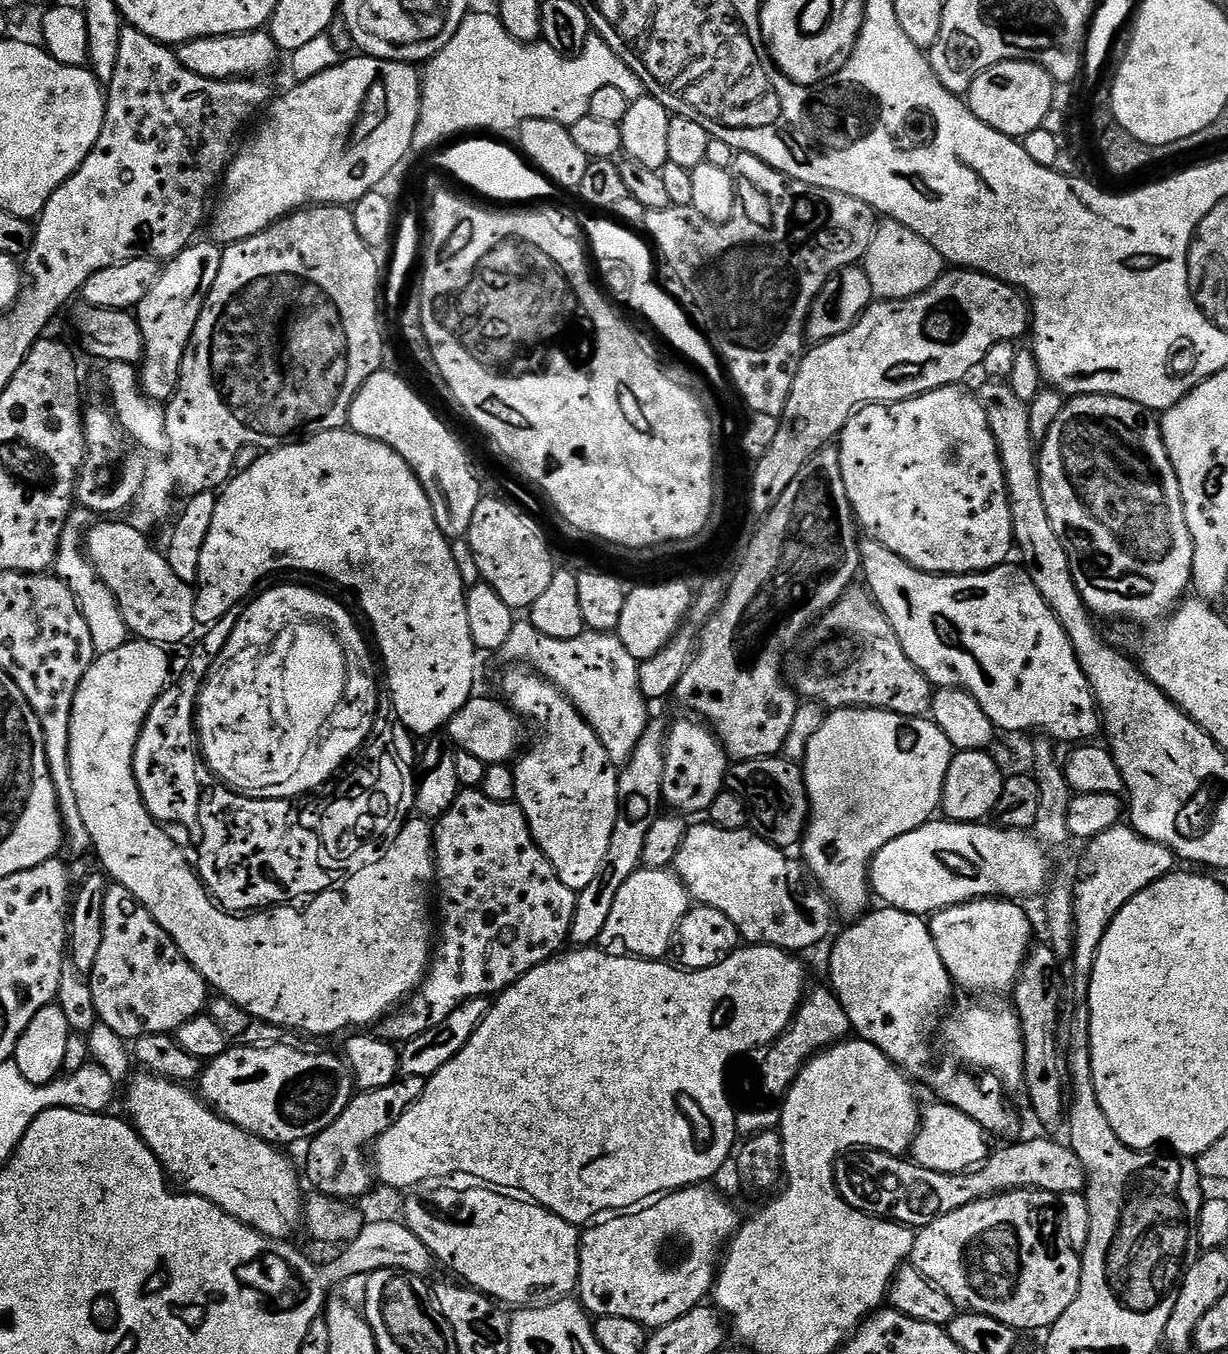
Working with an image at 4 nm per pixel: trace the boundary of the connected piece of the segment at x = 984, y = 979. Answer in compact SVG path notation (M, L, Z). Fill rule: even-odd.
M993 898L990 900L972 900L968 904L959 904L934 912L930 917L930 927L934 946L938 946L938 955L942 957L942 966L946 966L952 975L953 985L968 992L1005 992L1015 989L1020 979L1024 961L1028 959L1033 947L1032 920L1024 913L1025 905L1015 900Z

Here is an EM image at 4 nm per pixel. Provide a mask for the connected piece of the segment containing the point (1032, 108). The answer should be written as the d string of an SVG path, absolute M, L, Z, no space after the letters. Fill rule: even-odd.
M1003 60L976 76L966 93L966 103L986 126L1013 138L1023 138L1035 128L1043 128L1046 114L1054 106L1052 88L1052 75L1042 66L1028 60Z

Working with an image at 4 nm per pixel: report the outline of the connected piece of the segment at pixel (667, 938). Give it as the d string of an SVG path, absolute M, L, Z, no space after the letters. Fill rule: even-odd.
M641 867L618 890L610 919L602 930L598 947L610 956L634 956L637 960L659 960L669 955L676 939L676 931L682 918L688 913L690 897L688 887L675 871L668 868Z

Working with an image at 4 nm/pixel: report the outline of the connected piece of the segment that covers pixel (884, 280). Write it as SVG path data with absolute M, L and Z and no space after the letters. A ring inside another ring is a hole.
M885 219L872 235L872 241L865 254L862 267L870 278L873 297L881 301L905 300L917 296L930 288L934 281L946 271L946 261L930 242L926 242L914 230L902 226L896 220Z

